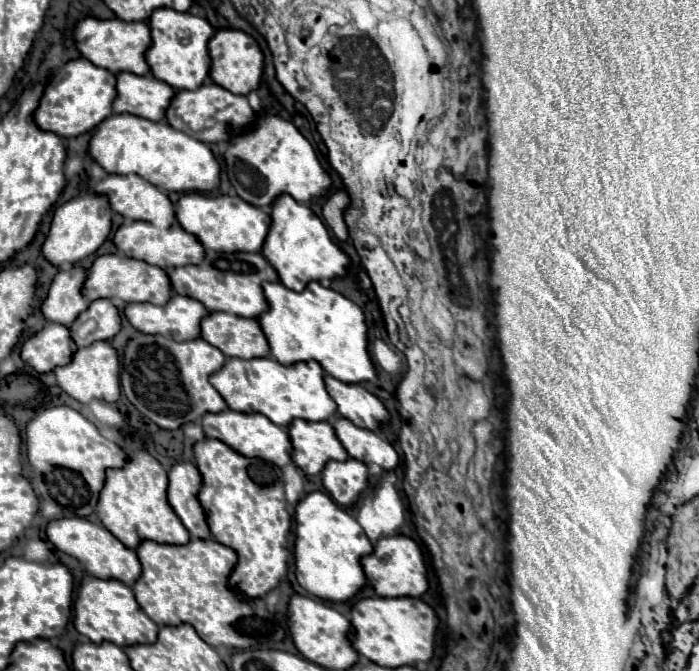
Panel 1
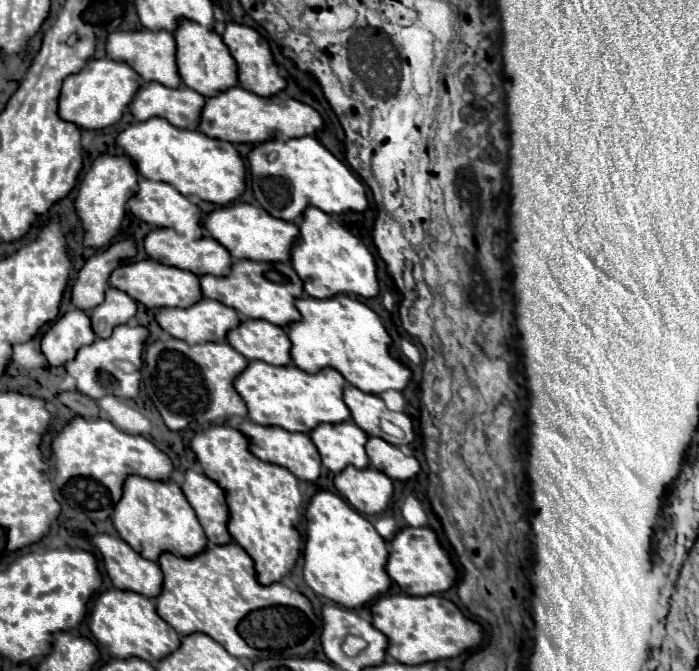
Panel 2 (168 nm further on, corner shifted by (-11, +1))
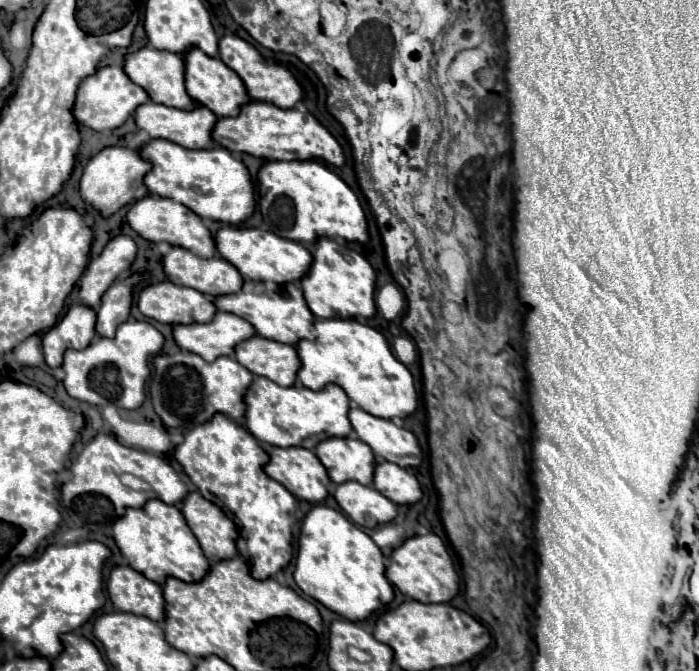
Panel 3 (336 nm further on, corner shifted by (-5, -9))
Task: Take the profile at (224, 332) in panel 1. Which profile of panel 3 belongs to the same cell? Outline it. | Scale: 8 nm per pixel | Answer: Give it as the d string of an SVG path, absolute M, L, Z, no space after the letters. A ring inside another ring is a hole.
M254 336L236 346L236 360L256 376L290 386L296 382L300 358L294 346Z

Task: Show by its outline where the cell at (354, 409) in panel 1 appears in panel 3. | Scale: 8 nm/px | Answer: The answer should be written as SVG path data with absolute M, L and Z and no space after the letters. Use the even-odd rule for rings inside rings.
M362 408L350 410L350 422L358 438L366 442L378 458L398 464L400 468L420 466L422 448L410 430L398 428L394 422L372 416Z

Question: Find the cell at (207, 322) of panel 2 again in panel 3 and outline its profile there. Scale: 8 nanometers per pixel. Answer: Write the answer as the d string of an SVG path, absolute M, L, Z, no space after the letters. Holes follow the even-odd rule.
M222 310L216 312L212 322L174 326L176 344L208 362L218 356L234 356L234 348L252 336L256 336L256 330L248 320Z

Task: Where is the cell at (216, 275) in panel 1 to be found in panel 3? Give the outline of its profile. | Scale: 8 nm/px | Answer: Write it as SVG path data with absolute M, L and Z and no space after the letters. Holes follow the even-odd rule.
M244 280L244 286L240 294L228 294L214 298L214 304L218 310L232 312L244 320L248 320L256 332L264 338L282 342L282 344L298 344L300 340L314 338L312 326L314 316L310 308L306 308L306 300L302 296L302 288L298 284L274 284L274 282L256 282L256 280Z

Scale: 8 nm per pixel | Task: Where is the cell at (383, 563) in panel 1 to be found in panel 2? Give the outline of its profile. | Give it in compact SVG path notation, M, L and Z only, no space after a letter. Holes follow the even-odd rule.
M402 528L390 542L390 558L386 564L386 572L396 582L402 592L410 596L428 596L440 594L448 590L456 580L456 570L440 546L436 534L430 528Z

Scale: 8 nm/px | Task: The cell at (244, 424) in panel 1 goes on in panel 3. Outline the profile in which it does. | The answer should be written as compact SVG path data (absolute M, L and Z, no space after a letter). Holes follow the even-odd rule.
M294 446L294 448L272 448L268 454L270 462L264 466L264 472L276 482L280 482L286 490L290 490L296 498L310 504L318 504L328 496L328 486L332 484L332 480L312 450Z

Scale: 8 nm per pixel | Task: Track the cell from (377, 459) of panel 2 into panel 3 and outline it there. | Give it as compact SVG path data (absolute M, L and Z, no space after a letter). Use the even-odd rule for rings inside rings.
M386 460L376 464L374 488L378 488L384 496L390 496L394 504L416 504L422 498L416 476Z

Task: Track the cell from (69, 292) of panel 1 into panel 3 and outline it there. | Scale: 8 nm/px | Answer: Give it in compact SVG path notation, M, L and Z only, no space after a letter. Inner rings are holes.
M130 236L112 238L100 256L92 258L84 276L80 278L80 300L82 304L98 308L102 294L124 270L132 266L136 258L136 244Z

